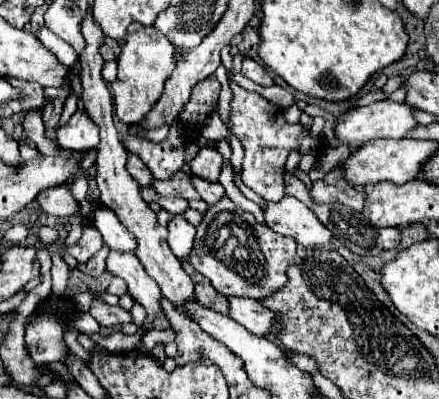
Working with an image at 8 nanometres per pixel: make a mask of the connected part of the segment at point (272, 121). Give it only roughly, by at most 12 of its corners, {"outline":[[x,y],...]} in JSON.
{"outline":[[233,81],[229,125],[241,179],[265,201],[285,195],[293,149],[319,141]]}

